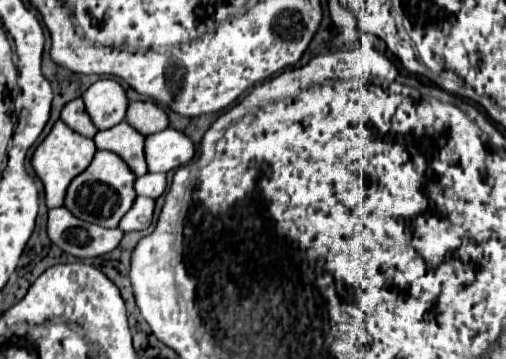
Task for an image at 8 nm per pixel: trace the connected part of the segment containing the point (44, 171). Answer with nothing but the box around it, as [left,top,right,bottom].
[32,121,96,209]

